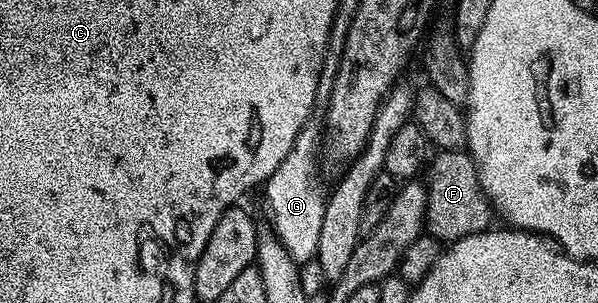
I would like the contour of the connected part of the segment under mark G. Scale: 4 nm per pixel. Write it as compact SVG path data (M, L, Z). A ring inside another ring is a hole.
M326 53L321 65L319 88L315 92L313 114L303 124L299 136L295 136L295 144L291 144L291 152L287 152L287 156L283 156L283 164L279 164L279 168L275 168L273 175L263 183L265 214L269 217L270 226L268 229L273 237L280 240L281 246L287 248L293 261L298 264L312 262L317 257L319 228L323 228L323 212L327 197L326 191L324 189L321 191L317 180L317 153L321 150L323 119L326 107L331 100L331 92L340 63L340 53Z

